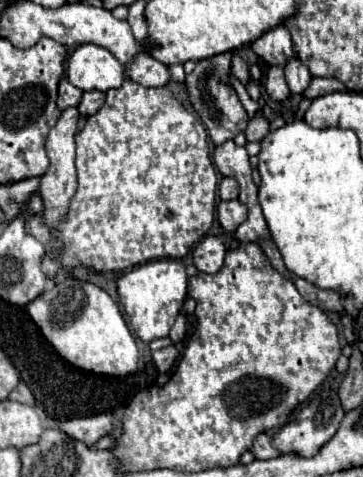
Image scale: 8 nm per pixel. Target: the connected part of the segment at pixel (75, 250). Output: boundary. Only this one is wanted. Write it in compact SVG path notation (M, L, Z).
M125 78L123 86L119 90L109 90L105 104L93 116L87 118L85 126L75 134L75 144L77 144L77 162L75 162L75 166L77 166L77 192L71 198L69 210L61 218L61 222L55 228L45 226L45 222L43 222L43 200L41 200L39 192L31 194L31 198L23 206L23 212L29 212L29 218L25 220L27 222L27 234L31 234L39 242L43 242L47 252L51 252L51 240L55 238L59 242L59 248L55 252L57 252L57 262L61 266L87 266L87 268L93 268L99 272L117 272L117 270L127 270L127 268L133 268L137 264L143 264L147 260L155 260L155 258L183 258L209 232L211 222L213 222L213 214L215 214L217 178L215 178L215 166L213 166L211 154L209 154L209 142L205 148L205 126L191 112L187 112L165 86L143 88L137 82L131 82L129 78Z

